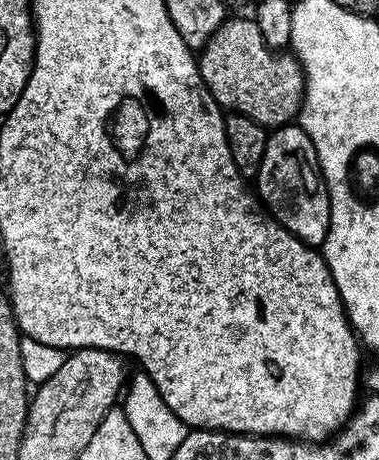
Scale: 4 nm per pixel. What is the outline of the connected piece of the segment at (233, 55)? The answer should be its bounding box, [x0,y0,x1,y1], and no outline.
[199,17,305,128]

